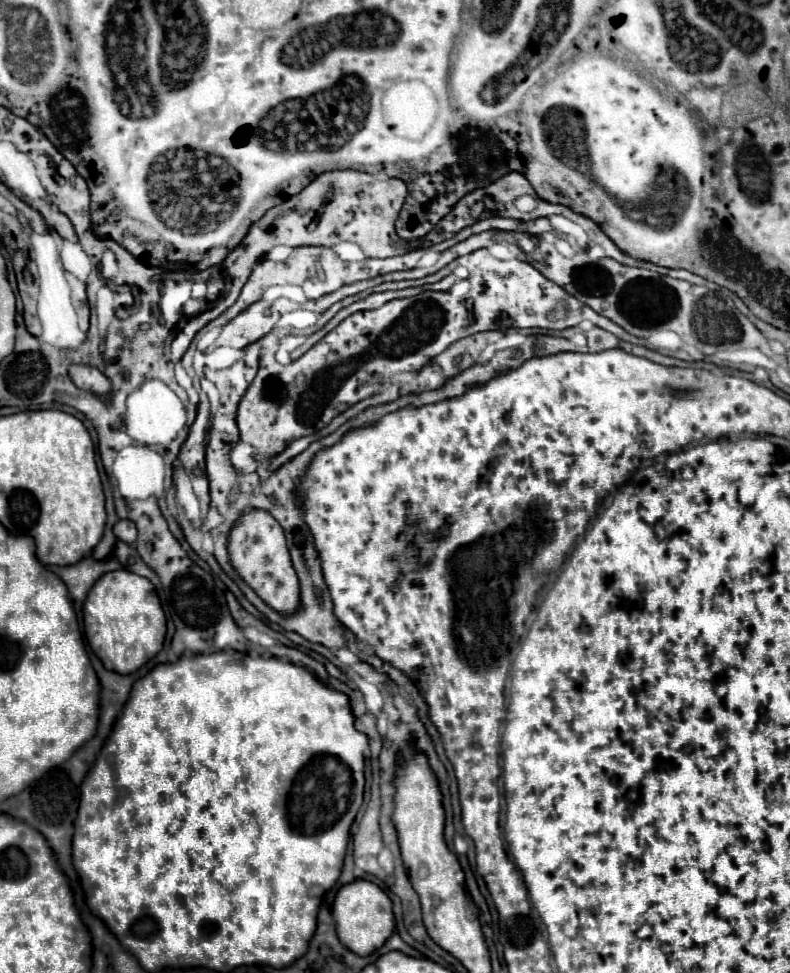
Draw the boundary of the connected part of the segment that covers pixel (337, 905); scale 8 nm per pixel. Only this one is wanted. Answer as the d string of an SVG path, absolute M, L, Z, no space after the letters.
M354 880L346 886L342 886L336 894L332 916L336 920L336 930L340 942L350 948L358 956L370 956L374 950L382 948L384 942L392 936L396 928L394 912L392 912L392 900L388 894L368 880Z

